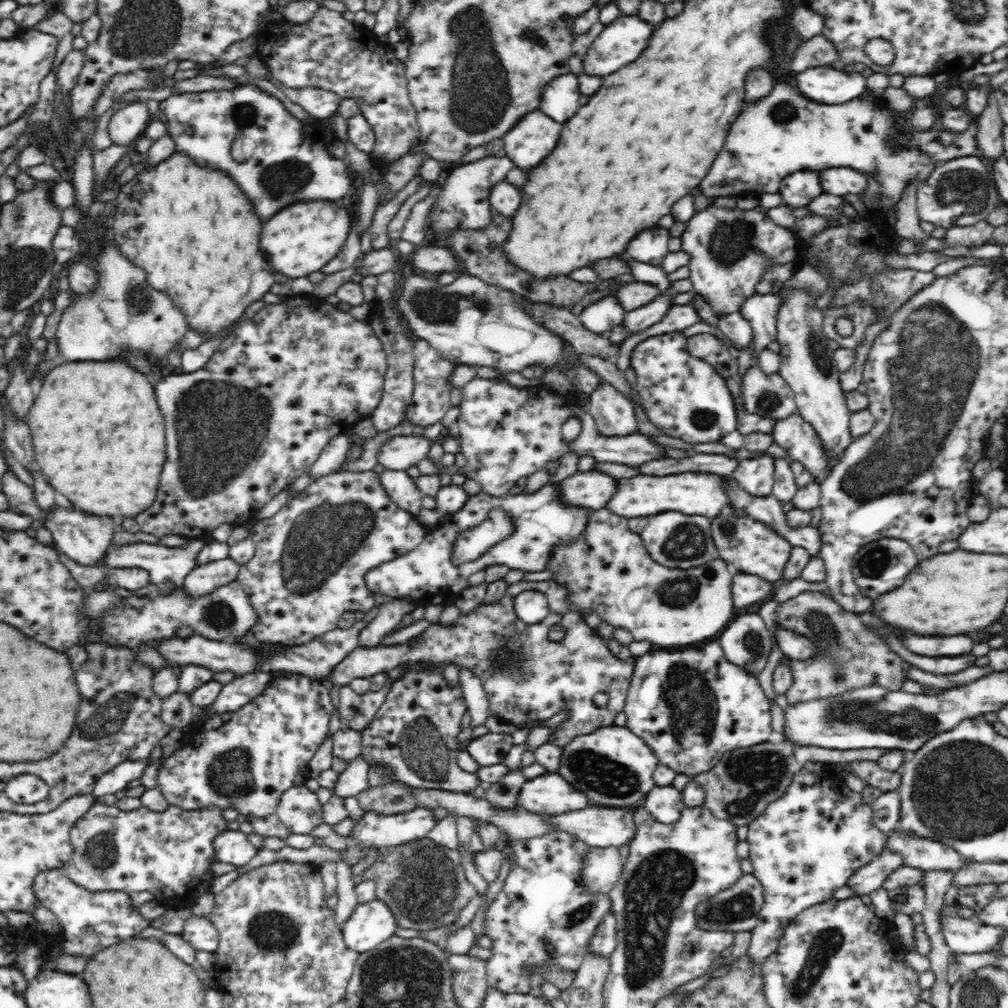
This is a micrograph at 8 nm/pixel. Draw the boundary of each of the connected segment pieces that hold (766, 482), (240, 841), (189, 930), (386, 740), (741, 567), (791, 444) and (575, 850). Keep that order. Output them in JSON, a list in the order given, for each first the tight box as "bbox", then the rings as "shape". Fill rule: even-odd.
[{"bbox":[730,455,774,496],"shape":[[[770,455],[743,459],[730,477],[752,496],[770,496],[774,482],[774,460]]]},{"bbox":[214,830,257,866],"shape":[[[228,830],[216,836],[214,840],[214,858],[234,866],[244,866],[256,856],[257,848],[240,830]]]},{"bbox":[180,913,219,953],"shape":[[[191,913],[188,920],[184,920],[180,934],[196,951],[204,950],[204,952],[214,953],[219,945],[218,929],[209,917],[196,917]]]},{"bbox":[360,668,483,795],"shape":[[[438,668],[406,669],[402,680],[392,682],[390,686],[392,690],[388,692],[384,704],[378,708],[374,720],[360,732],[360,755],[363,754],[366,757],[369,765],[384,765],[386,771],[392,773],[394,778],[410,787],[440,789],[470,795],[472,788],[478,788],[483,783],[476,773],[468,773],[456,763],[459,752],[456,736],[462,729],[460,727],[462,715],[467,711],[461,686],[458,686],[456,690],[450,690]]]},{"bbox":[711,504,793,584],"shape":[[[726,504],[726,506],[720,510],[720,514],[716,514],[716,516],[711,519],[711,536],[716,549],[720,551],[719,559],[724,560],[733,571],[755,575],[767,582],[776,584],[776,582],[783,578],[793,547],[783,536],[780,536],[767,524],[752,519],[748,515],[745,517],[734,517],[734,515],[732,515],[733,509],[730,504]]]},{"bbox":[771,412,829,481],"shape":[[[798,412],[788,415],[788,418],[776,420],[771,434],[774,442],[788,452],[791,461],[795,460],[805,465],[807,471],[813,476],[813,481],[817,478],[820,480],[820,478],[824,478],[824,474],[828,474],[829,460],[826,459],[824,445],[820,444],[820,437],[817,436],[816,430],[814,430],[812,425],[809,425]]]},{"bbox":[484,831,611,994],"shape":[[[563,831],[512,842],[510,872],[502,891],[484,912],[486,935],[494,940],[492,958],[486,960],[489,987],[508,994],[528,994],[532,979],[524,972],[524,966],[556,965],[562,971],[580,968],[596,927],[611,912],[608,894],[589,892],[581,883],[579,872],[590,847]],[[542,940],[552,944],[555,956],[547,955]]]}]

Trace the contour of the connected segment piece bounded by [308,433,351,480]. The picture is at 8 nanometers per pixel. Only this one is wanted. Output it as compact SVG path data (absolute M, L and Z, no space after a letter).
M345 433L336 434L336 438L332 438L324 446L324 450L310 467L308 472L310 478L314 480L340 470L340 466L348 461L346 454L348 454L350 445L349 437Z

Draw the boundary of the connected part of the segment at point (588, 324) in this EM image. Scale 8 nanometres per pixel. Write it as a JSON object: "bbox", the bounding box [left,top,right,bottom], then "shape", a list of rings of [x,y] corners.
{"bbox":[579,292,627,336],"shape":[[[614,292],[589,304],[579,314],[582,324],[590,331],[605,336],[612,326],[623,323],[627,312],[619,305]]]}

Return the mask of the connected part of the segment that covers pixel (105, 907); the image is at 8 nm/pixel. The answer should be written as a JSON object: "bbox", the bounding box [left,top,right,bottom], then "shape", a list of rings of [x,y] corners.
{"bbox":[34,867,148,957],"shape":[[[49,867],[40,870],[34,878],[34,893],[42,906],[58,916],[64,928],[64,940],[60,942],[62,954],[92,957],[102,947],[112,946],[130,936],[137,935],[148,926],[148,922],[130,910],[130,897],[123,890],[86,890],[68,878],[66,868]]]}

